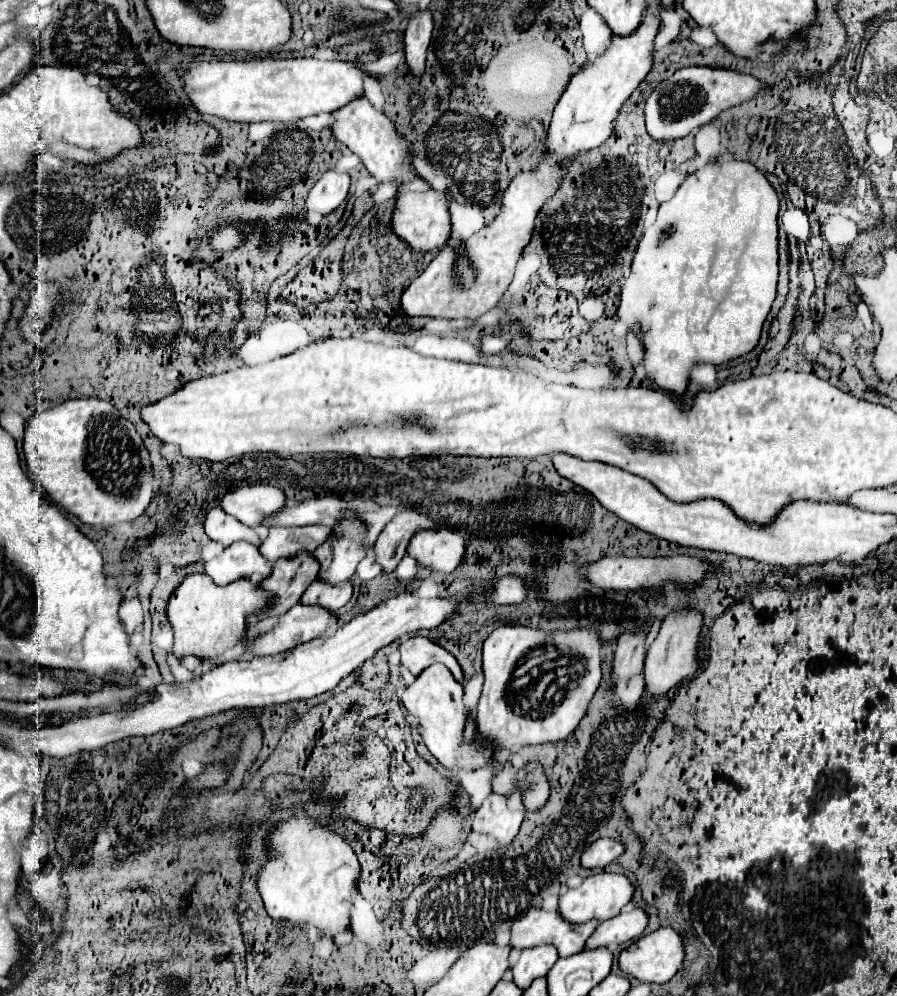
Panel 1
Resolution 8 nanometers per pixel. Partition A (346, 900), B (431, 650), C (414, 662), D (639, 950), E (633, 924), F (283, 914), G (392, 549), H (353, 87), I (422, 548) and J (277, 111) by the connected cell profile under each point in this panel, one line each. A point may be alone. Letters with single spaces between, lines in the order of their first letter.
A F
B C
D
E
G
H J
I

